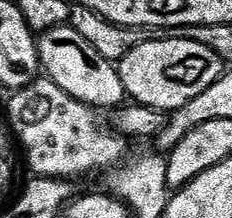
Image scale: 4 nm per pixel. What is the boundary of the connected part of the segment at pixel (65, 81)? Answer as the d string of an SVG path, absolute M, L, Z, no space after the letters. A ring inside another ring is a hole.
M70 25L49 28L38 36L37 42L39 62L46 78L61 89L65 89L69 97L88 103L90 107L96 109L118 108L128 98L125 85L119 76L118 66L101 57L101 53L97 53L97 49L93 49L93 45L89 45L89 41L79 36Z

